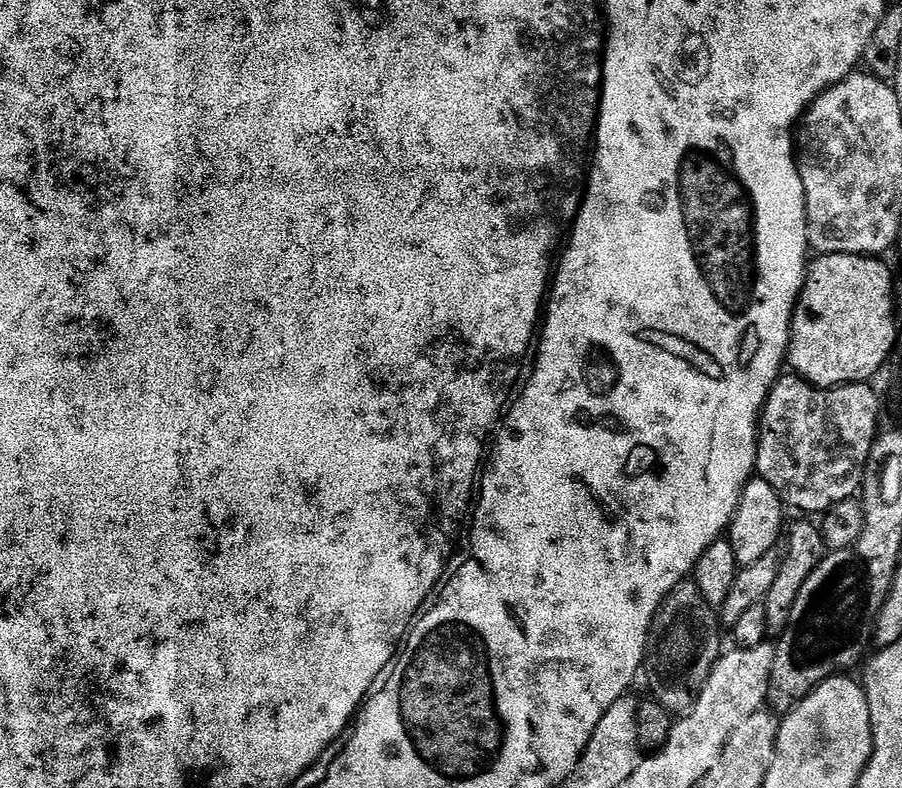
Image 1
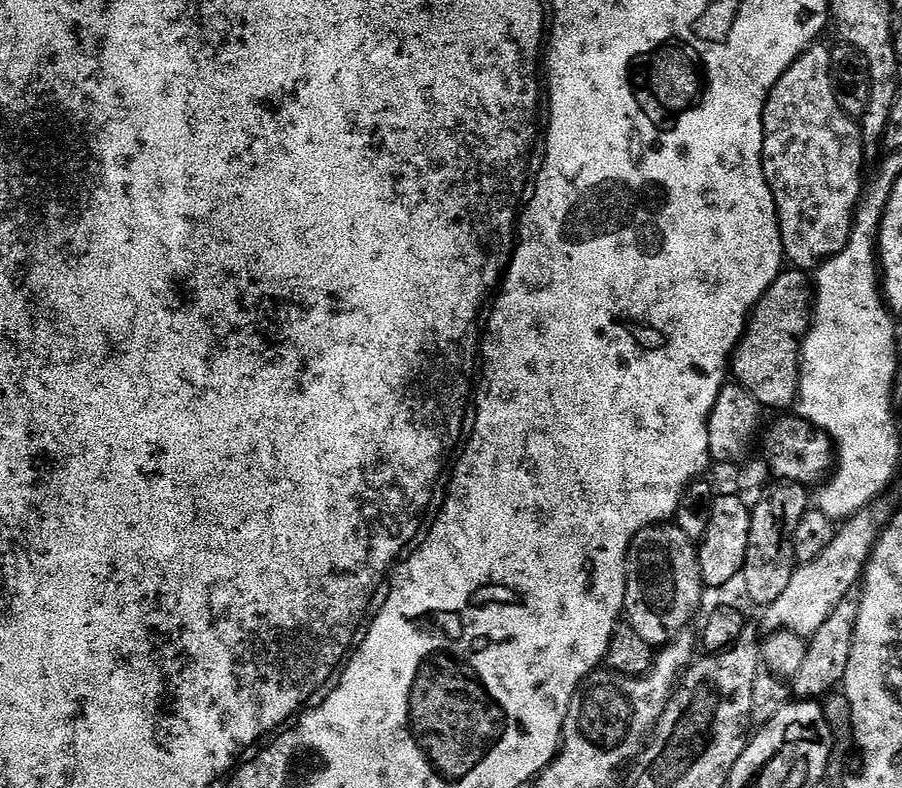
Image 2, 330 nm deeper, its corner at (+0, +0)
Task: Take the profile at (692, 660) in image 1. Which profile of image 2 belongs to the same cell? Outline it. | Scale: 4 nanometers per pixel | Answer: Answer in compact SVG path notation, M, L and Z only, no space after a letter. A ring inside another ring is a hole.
M661 522L643 528L628 547L628 563L626 565L626 594L624 595L623 615L627 627L642 638L654 650L665 644L671 644L674 637L689 627L688 623L696 616L700 608L700 599L706 595L704 579L700 573L700 557L697 545L674 522Z

